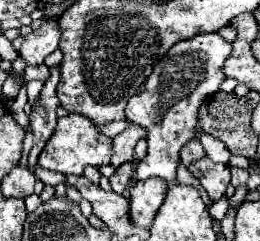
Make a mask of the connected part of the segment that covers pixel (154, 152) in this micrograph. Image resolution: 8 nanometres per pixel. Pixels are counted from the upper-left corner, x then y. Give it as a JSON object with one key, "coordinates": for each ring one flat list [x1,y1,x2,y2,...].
{"coordinates":[[199,33,193,39,179,41,159,59,153,73,143,85,143,93,131,97,125,115,131,123,143,125,147,129,149,143,145,159,141,159,135,167,139,181,145,181,149,177,159,177,169,185,175,181,179,151,183,143,189,141,195,133,201,101,219,91,219,85,225,79,223,63,229,53,231,45,217,33]]}

